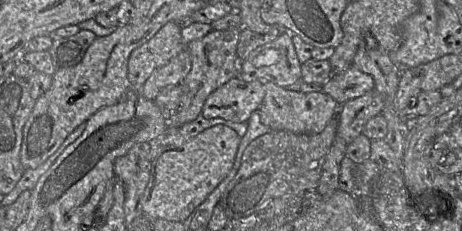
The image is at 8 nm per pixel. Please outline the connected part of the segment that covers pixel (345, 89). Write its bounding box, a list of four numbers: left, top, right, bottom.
[322,66,375,105]

